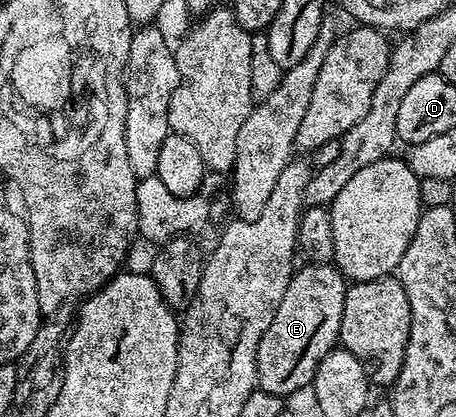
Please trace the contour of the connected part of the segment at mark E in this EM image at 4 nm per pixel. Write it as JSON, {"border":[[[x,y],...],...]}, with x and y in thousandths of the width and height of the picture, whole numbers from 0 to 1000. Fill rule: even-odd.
{"border":[[[682,633],[667,635],[669,640],[658,647],[651,645],[640,662],[638,674],[632,676],[627,700],[621,703],[618,719],[612,724],[610,739],[603,743],[601,767],[594,772],[590,787],[577,799],[575,815],[566,825],[566,844],[559,849],[559,887],[564,928],[588,940],[592,947],[610,947],[627,954],[645,940],[645,935],[682,918],[691,909],[695,882],[702,878],[702,868],[721,847],[730,830],[743,818],[748,767],[750,767],[750,741],[757,736],[757,700],[763,688],[761,669],[735,635],[726,638],[689,638]]]}

